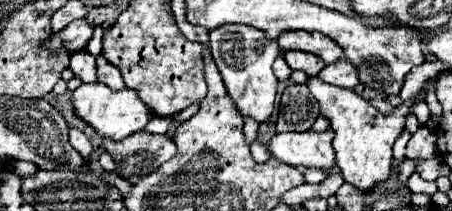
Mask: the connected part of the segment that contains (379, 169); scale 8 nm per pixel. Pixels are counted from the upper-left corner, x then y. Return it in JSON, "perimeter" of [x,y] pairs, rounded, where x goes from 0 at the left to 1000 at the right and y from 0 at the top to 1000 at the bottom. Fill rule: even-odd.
{"perimeter":[[[684,365],[679,412],[701,469],[710,545],[728,573],[728,602],[741,630],[737,706],[741,706],[746,791],[759,848],[785,877],[790,896],[808,896],[808,905],[830,896],[830,877],[838,877],[843,858],[861,839],[865,754],[869,754],[869,678],[892,621],[896,536],[909,536],[909,498],[918,469],[878,498],[878,517],[865,545],[847,545],[785,431],[768,431],[768,422],[715,393],[706,365]]]}

